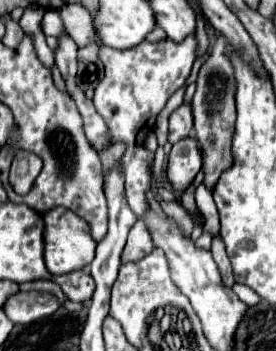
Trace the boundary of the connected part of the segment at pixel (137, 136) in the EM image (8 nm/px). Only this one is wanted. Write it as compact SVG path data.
M189 36L181 44L173 44L171 40L157 42L157 44L143 42L129 50L115 50L99 42L101 48L99 56L105 66L105 76L95 88L93 104L99 116L107 124L109 144L117 144L117 142L125 144L125 154L119 158L119 166L125 178L127 204L137 218L145 216L145 212L149 210L147 192L151 190L151 166L155 158L155 154L149 152L143 142L147 134L155 128L157 114L163 110L167 100L179 88L185 86L191 74L191 66L195 62L195 46L197 46L195 36Z

